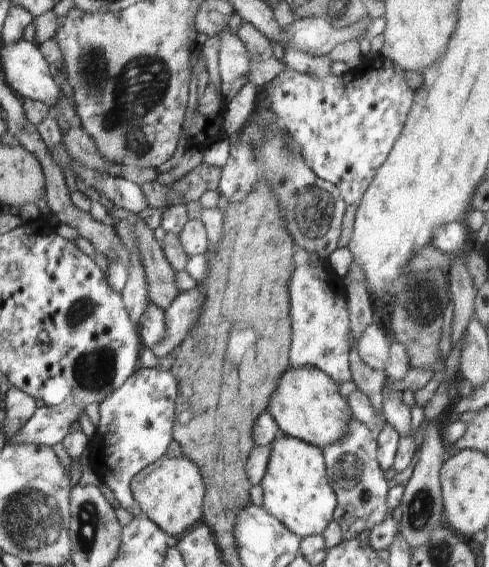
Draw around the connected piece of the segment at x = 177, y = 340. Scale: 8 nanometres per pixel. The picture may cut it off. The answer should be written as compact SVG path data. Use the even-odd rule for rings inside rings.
M200 285L178 294L163 311L165 319L164 337L151 347L157 359L166 357L183 342L184 336L197 320L203 304L203 290Z

